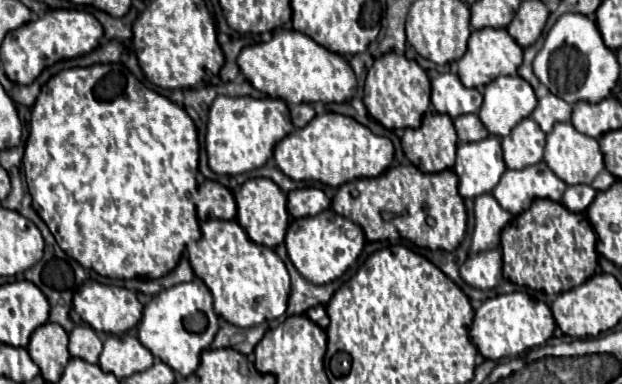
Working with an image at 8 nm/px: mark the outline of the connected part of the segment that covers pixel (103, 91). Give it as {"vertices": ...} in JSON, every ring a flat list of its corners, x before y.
{"vertices":[[96,65,96,67,76,67,70,71,62,71,48,87,42,89,34,107,32,107,32,123,30,123,30,137,24,150,22,166,26,180,27,191,32,195,32,207,42,217,42,221,50,227,54,239,70,253,82,267,94,269,96,273,112,279,160,279,170,273,178,259,184,252,186,244,197,241,202,235,198,217,196,217,196,171,199,163,199,142,196,127,188,113,168,101,166,97,158,95,156,91,144,87,132,73,130,73,130,93,128,93,128,79,122,69,112,65]]}

